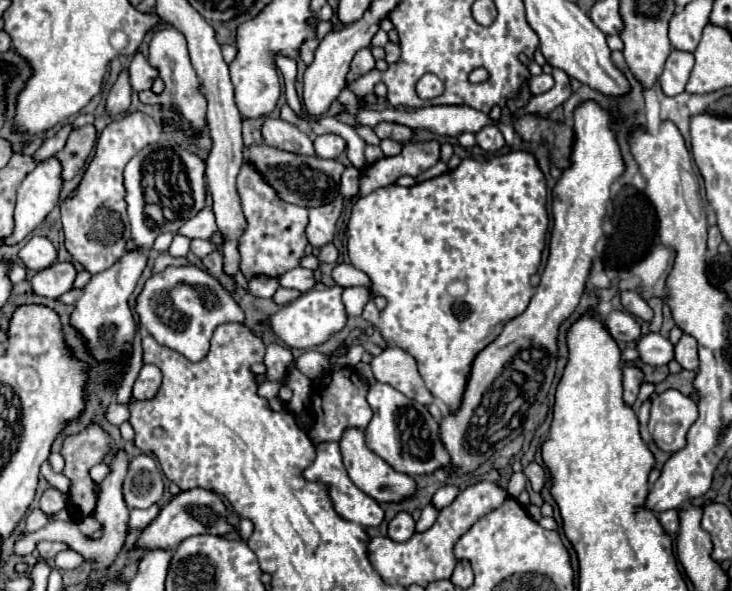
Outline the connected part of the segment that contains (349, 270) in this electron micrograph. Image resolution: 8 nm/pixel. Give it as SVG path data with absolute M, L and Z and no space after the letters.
M339 264L339 266L335 266L335 270L333 270L331 276L333 276L335 284L339 284L339 286L343 286L343 288L363 286L363 288L371 290L371 280L369 280L369 276L367 276L365 272L361 272L361 270L357 270L357 268L351 266L351 264Z

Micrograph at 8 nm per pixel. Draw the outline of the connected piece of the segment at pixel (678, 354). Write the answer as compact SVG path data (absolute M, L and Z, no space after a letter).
M683 334L681 340L675 344L675 360L685 368L685 370L697 370L699 360L697 360L697 342L695 338Z

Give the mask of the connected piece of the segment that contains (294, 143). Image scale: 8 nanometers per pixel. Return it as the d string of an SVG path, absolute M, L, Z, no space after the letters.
M267 118L263 124L263 138L269 146L283 150L283 152L293 152L293 154L303 154L303 156L315 156L313 150L313 140L309 134L301 132L297 126L283 122L281 118Z

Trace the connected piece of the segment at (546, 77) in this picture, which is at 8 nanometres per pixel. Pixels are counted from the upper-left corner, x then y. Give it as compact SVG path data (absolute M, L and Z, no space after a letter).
M539 74L529 78L529 90L531 94L543 94L553 88L553 76L551 74Z

